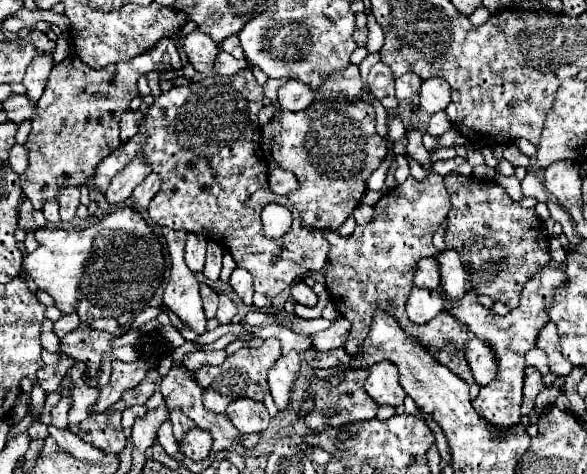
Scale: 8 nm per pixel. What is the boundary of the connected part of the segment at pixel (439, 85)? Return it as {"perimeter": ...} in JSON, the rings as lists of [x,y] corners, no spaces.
{"perimeter":[[[428,78],[420,88],[420,108],[428,114],[446,110],[450,102],[450,84],[444,78]]]}

